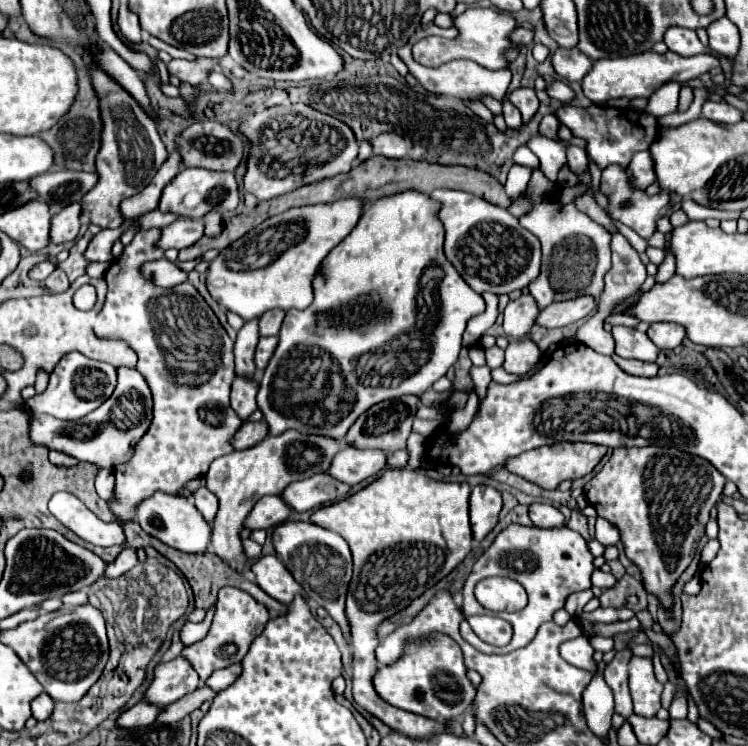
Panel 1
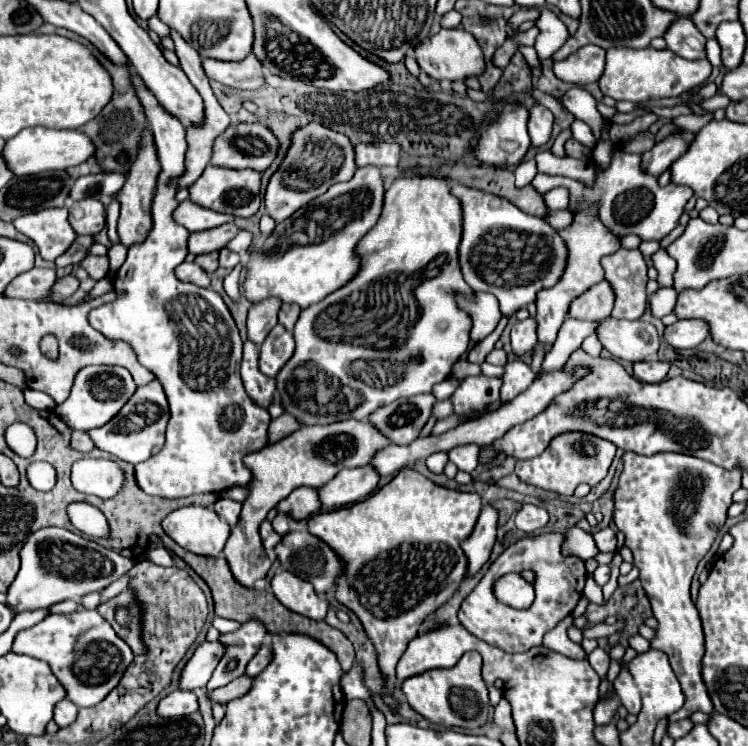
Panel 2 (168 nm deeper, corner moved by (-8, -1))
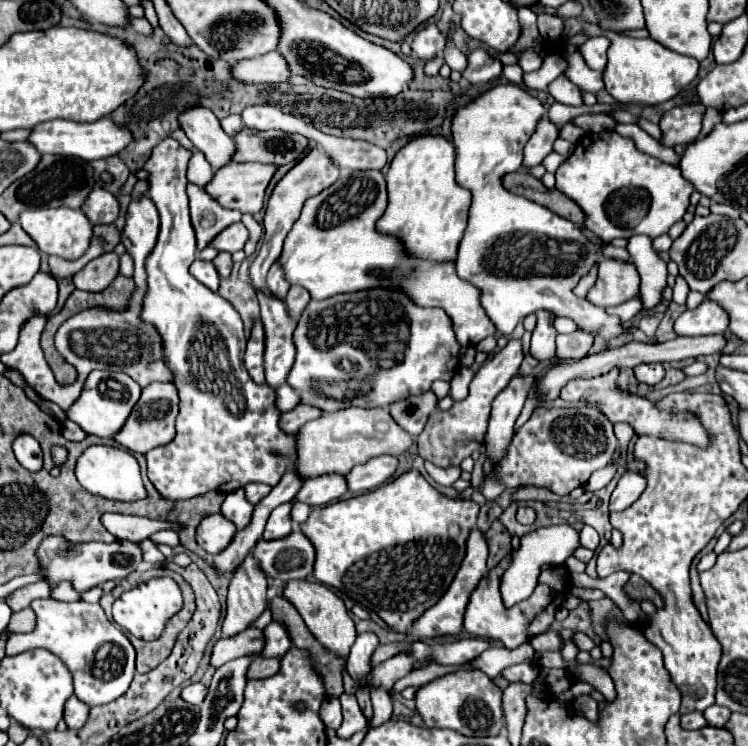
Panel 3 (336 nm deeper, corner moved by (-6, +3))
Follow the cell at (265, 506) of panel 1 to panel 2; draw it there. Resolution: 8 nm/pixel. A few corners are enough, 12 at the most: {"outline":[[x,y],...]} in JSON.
{"outline":[[300,487],[276,505],[294,521],[320,509],[318,493]]}

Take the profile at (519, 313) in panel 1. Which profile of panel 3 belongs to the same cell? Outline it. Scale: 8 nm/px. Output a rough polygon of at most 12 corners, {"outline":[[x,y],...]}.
{"outline":[[520,341],[488,359],[466,399],[430,415],[424,461],[460,465],[484,443],[490,405],[522,363]]}

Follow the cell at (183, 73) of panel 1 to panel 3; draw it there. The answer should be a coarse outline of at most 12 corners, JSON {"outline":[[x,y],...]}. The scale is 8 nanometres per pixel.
{"outline":[[274,51],[236,63],[244,83],[288,81],[286,59]]}

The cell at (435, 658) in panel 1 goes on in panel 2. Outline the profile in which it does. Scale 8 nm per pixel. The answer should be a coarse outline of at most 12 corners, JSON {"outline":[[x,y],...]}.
{"outline":[[482,657],[408,677],[402,693],[442,727],[488,721]]}

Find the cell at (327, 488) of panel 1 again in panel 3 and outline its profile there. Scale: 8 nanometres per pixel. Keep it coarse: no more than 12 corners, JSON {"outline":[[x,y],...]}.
{"outline":[[374,457],[346,475],[348,489],[362,493],[394,475],[398,457]]}

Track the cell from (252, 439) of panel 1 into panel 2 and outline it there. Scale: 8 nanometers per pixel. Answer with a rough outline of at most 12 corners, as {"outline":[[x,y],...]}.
{"outline":[[288,413],[272,419],[268,443],[288,437],[300,423]]}

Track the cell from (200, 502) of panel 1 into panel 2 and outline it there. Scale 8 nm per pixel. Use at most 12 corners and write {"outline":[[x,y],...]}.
{"outline":[[222,497],[214,511],[232,527],[240,515],[240,503]]}

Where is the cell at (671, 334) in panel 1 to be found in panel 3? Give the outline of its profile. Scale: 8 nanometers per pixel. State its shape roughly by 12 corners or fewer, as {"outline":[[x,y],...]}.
{"outline":[[712,299],[676,319],[674,331],[686,337],[716,335],[730,317]]}

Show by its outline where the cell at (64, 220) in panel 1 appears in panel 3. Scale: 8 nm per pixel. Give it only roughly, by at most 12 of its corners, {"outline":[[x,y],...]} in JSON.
{"outline":[[96,187],[82,209],[94,225],[114,223],[120,203]]}

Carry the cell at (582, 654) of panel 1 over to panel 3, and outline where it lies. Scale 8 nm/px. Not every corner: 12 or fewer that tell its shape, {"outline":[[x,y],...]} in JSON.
{"outline":[[546,631],[534,637],[536,651],[558,651],[560,635]]}

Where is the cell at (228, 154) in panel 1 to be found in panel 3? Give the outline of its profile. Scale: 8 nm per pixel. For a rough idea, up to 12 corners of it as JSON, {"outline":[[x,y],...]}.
{"outline":[[244,127],[234,161],[286,165],[302,159],[310,139]]}

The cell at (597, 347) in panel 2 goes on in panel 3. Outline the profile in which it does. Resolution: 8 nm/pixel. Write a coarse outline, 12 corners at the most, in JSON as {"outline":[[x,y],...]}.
{"outline":[[580,331],[556,337],[556,357],[582,359],[592,343]]}

